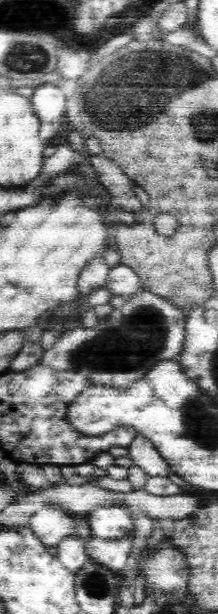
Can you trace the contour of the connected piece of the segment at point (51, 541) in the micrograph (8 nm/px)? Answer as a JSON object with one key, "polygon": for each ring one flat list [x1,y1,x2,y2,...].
{"polygon":[[45,507,34,512,28,526,42,544,56,546,63,538,76,535,76,526,72,516,55,507]]}

